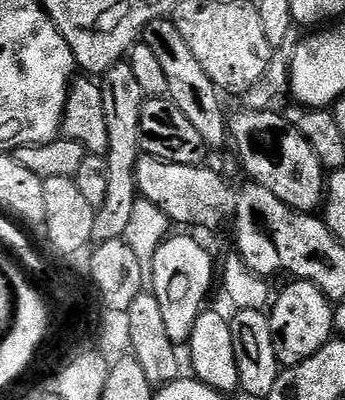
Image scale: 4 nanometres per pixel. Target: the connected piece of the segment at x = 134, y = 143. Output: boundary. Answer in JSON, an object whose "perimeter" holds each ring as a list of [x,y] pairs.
{"perimeter":[[[127,62],[115,64],[104,72],[101,87],[105,98],[105,126],[109,130],[109,146],[105,153],[109,162],[109,191],[105,193],[105,202],[101,202],[93,222],[93,234],[99,242],[123,239],[133,215],[133,206],[140,199],[137,166],[141,155],[141,106],[145,99],[141,85]]]}

